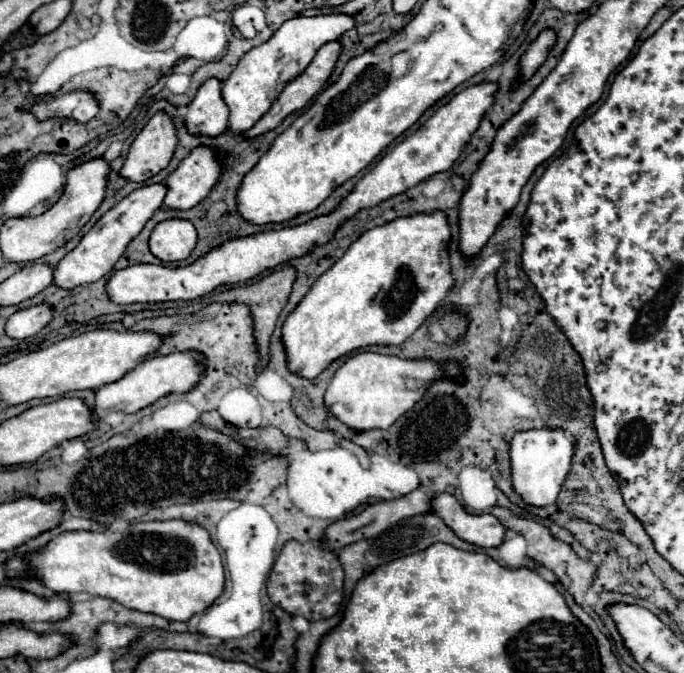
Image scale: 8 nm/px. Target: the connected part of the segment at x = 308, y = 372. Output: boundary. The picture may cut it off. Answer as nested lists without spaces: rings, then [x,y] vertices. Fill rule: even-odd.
[[[442,210],[416,212],[366,230],[356,242],[352,242],[346,254],[312,284],[308,296],[304,296],[304,300],[284,322],[282,342],[286,346],[288,368],[298,376],[316,378],[326,370],[326,366],[356,348],[374,344],[402,344],[410,338],[454,288],[448,242],[450,224]]]

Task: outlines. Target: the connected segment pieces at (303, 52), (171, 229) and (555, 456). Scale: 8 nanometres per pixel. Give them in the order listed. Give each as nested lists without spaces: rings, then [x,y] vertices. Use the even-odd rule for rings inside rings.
[[[346,14],[312,16],[312,18],[296,16],[292,20],[286,20],[282,28],[272,36],[272,40],[254,46],[250,52],[246,52],[240,58],[238,66],[228,76],[228,80],[222,84],[222,100],[230,110],[228,130],[240,134],[252,128],[268,112],[268,108],[280,96],[284,86],[306,70],[306,66],[312,62],[316,52],[324,44],[338,40],[354,24],[356,24],[354,16],[346,16]]]
[[[164,220],[150,236],[150,252],[162,262],[178,262],[192,254],[196,246],[196,228],[190,220]]]
[[[534,428],[514,434],[510,442],[510,464],[514,490],[532,506],[550,506],[556,502],[562,482],[570,472],[574,456],[574,438],[562,428]]]

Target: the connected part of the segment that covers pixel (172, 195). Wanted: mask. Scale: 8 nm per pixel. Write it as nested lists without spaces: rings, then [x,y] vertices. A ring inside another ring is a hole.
[[[206,146],[194,148],[190,152],[190,156],[184,158],[178,164],[178,168],[164,180],[166,198],[164,198],[162,208],[168,208],[168,210],[190,210],[190,208],[194,208],[198,202],[202,202],[208,196],[208,192],[216,184],[220,172],[222,172],[222,158],[214,156],[212,148],[206,148]]]

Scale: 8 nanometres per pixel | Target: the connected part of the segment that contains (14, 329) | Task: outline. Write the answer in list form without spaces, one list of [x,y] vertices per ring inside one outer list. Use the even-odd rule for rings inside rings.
[[[44,304],[26,308],[26,310],[18,310],[6,320],[6,334],[14,340],[24,340],[40,332],[52,320],[52,316],[54,312],[48,312]]]

